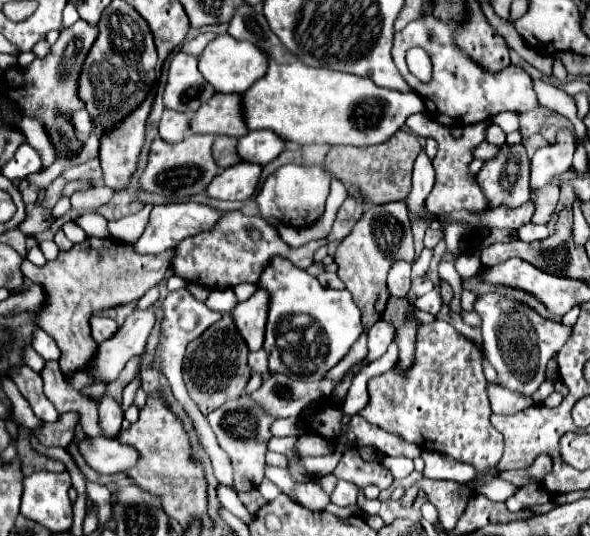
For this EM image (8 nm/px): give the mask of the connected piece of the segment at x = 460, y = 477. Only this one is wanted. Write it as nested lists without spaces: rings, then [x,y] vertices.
[[[423,450],[421,457],[425,463],[423,475],[426,478],[467,483],[477,476],[475,469],[467,469],[465,463],[452,460],[445,454]]]

